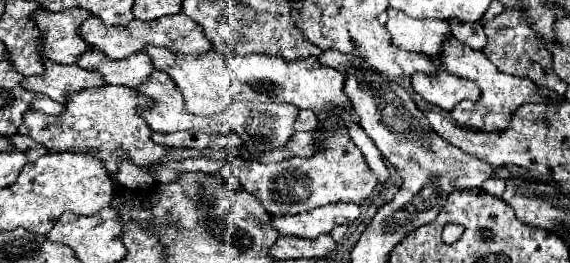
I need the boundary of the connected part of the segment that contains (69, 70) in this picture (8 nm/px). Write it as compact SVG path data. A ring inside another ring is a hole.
M44 60L42 76L24 78L22 86L30 92L40 92L50 96L54 102L64 102L68 92L78 92L84 88L104 86L100 74L92 70L82 70L76 64L56 64L52 60Z

